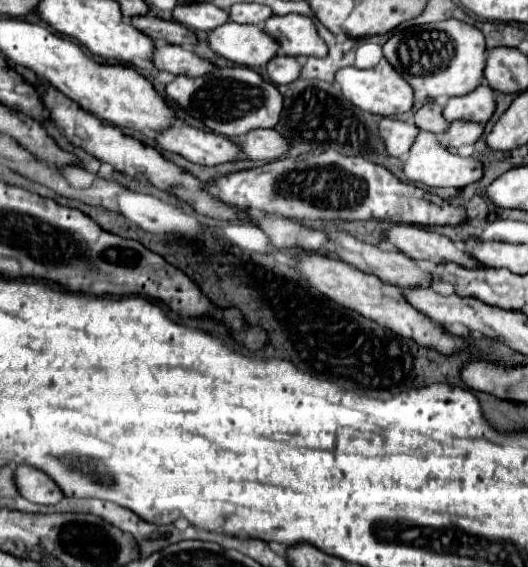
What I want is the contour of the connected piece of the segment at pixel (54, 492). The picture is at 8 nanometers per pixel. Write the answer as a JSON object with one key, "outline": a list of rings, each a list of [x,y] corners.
{"outline":[[[17,466],[17,488],[21,488],[21,494],[35,502],[35,504],[45,504],[45,506],[55,506],[61,502],[63,494],[61,488],[57,484],[53,484],[53,480],[33,468],[33,466]]]}

